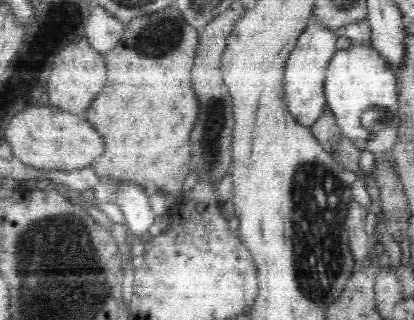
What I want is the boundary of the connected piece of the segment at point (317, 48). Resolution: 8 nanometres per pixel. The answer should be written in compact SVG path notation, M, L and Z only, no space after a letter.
M312 19L307 28L299 35L295 48L288 56L284 70L284 95L289 114L299 124L309 127L321 116L326 106L324 84L327 67L338 51L335 46L337 37L334 31Z

